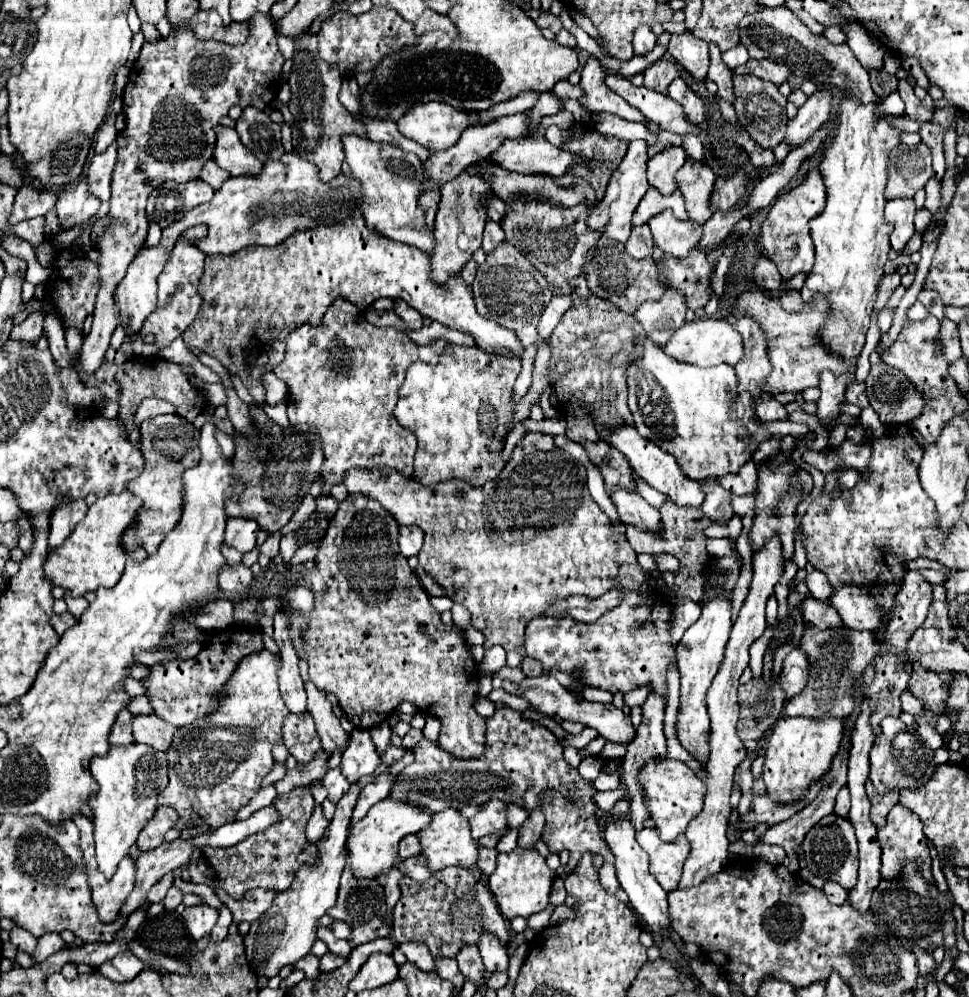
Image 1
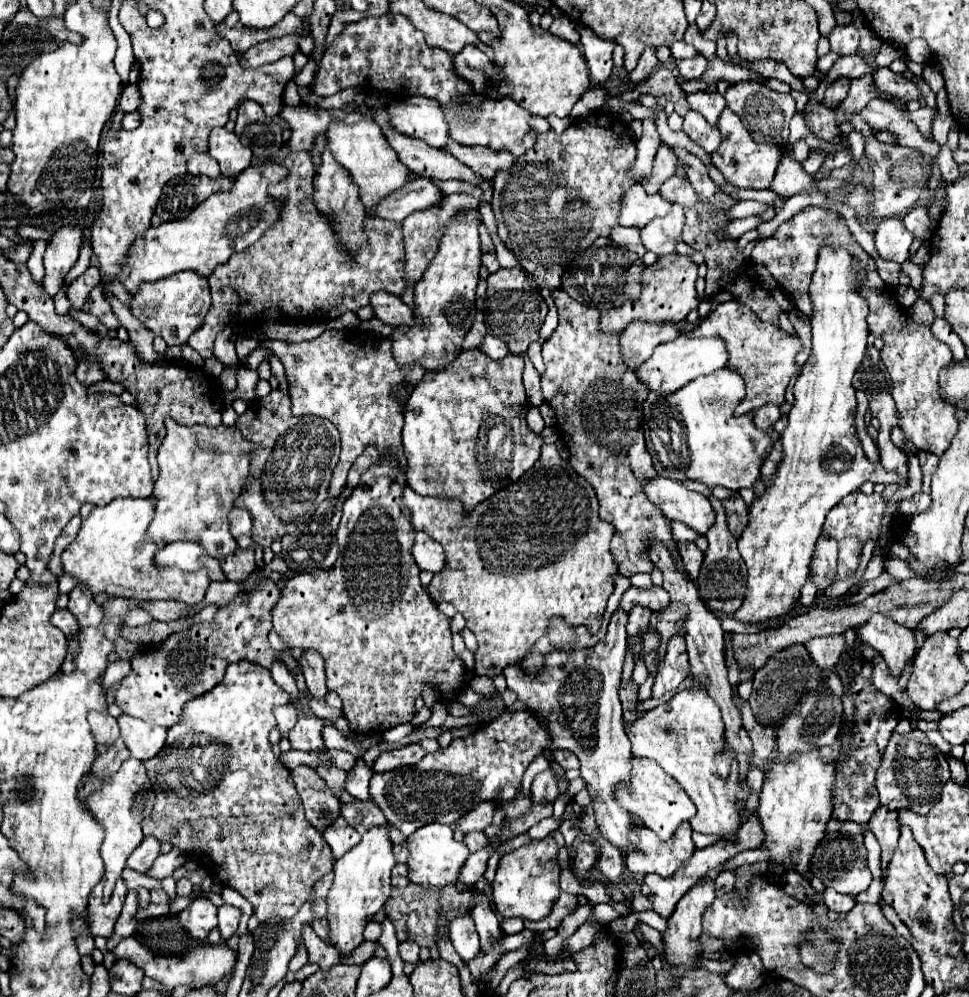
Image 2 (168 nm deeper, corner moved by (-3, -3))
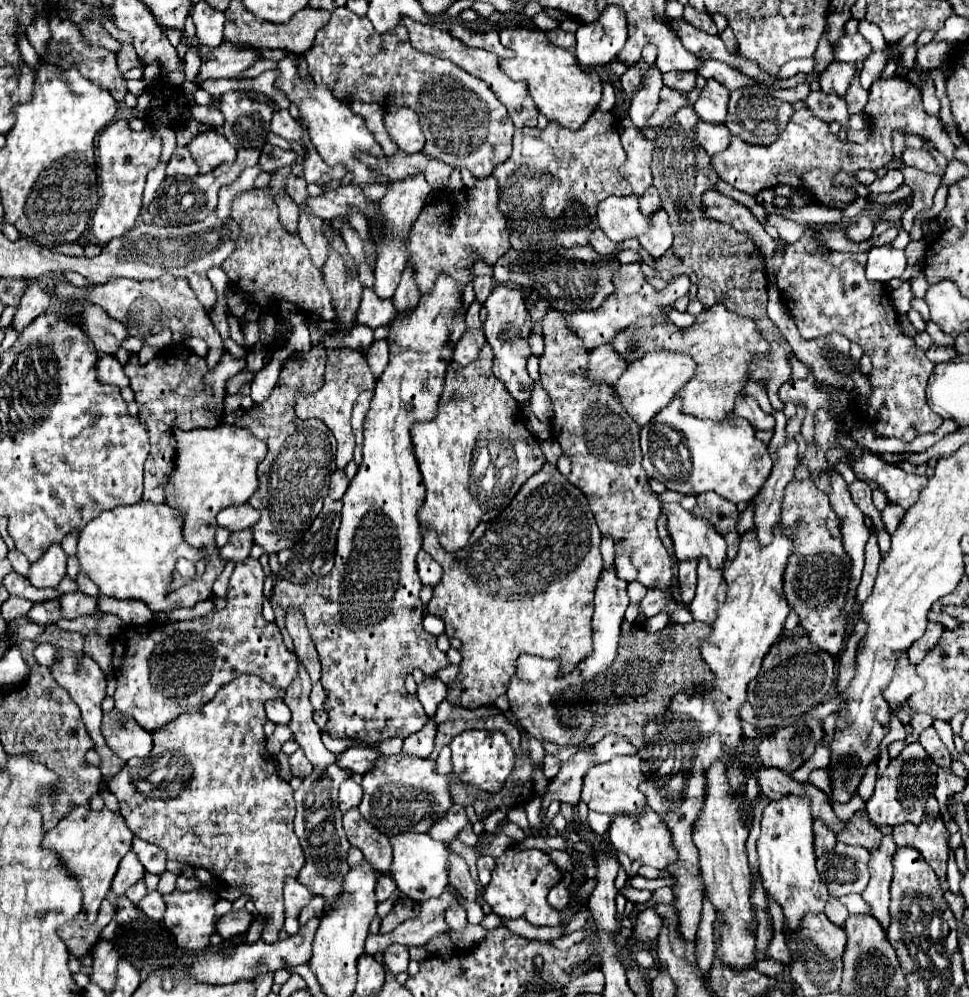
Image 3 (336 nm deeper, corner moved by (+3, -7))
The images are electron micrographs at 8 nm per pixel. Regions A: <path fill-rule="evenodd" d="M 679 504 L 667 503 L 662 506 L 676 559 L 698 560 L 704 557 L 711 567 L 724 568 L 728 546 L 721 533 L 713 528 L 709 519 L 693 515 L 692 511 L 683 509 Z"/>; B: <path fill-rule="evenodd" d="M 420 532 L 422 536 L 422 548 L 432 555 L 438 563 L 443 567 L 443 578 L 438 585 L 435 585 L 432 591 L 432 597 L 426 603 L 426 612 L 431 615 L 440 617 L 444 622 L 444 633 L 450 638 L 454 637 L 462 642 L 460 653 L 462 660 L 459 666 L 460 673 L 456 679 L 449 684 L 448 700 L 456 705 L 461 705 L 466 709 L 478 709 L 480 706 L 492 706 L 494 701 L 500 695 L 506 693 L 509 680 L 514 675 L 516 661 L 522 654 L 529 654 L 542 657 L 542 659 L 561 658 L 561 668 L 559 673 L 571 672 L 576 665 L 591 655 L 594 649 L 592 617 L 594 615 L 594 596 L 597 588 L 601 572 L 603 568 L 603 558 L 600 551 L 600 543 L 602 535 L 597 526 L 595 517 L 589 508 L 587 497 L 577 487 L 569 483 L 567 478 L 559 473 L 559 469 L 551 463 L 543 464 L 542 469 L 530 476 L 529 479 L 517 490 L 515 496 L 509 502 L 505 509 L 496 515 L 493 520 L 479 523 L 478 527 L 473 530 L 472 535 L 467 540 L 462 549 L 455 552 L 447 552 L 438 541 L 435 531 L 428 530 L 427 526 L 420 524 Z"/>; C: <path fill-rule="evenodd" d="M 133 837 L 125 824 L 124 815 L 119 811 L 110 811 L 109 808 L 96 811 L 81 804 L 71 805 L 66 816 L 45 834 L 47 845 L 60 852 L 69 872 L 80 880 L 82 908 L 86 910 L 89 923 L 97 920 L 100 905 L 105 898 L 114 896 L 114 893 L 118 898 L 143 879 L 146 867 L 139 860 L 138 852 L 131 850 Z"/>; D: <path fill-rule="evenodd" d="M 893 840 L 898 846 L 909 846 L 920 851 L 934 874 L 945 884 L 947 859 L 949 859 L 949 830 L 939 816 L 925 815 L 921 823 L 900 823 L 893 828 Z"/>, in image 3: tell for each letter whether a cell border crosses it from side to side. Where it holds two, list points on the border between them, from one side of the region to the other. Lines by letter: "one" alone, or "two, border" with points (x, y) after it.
A: one
B: one
C: two, border (130, 849), (119, 861), (109, 890), (111, 894)
D: one

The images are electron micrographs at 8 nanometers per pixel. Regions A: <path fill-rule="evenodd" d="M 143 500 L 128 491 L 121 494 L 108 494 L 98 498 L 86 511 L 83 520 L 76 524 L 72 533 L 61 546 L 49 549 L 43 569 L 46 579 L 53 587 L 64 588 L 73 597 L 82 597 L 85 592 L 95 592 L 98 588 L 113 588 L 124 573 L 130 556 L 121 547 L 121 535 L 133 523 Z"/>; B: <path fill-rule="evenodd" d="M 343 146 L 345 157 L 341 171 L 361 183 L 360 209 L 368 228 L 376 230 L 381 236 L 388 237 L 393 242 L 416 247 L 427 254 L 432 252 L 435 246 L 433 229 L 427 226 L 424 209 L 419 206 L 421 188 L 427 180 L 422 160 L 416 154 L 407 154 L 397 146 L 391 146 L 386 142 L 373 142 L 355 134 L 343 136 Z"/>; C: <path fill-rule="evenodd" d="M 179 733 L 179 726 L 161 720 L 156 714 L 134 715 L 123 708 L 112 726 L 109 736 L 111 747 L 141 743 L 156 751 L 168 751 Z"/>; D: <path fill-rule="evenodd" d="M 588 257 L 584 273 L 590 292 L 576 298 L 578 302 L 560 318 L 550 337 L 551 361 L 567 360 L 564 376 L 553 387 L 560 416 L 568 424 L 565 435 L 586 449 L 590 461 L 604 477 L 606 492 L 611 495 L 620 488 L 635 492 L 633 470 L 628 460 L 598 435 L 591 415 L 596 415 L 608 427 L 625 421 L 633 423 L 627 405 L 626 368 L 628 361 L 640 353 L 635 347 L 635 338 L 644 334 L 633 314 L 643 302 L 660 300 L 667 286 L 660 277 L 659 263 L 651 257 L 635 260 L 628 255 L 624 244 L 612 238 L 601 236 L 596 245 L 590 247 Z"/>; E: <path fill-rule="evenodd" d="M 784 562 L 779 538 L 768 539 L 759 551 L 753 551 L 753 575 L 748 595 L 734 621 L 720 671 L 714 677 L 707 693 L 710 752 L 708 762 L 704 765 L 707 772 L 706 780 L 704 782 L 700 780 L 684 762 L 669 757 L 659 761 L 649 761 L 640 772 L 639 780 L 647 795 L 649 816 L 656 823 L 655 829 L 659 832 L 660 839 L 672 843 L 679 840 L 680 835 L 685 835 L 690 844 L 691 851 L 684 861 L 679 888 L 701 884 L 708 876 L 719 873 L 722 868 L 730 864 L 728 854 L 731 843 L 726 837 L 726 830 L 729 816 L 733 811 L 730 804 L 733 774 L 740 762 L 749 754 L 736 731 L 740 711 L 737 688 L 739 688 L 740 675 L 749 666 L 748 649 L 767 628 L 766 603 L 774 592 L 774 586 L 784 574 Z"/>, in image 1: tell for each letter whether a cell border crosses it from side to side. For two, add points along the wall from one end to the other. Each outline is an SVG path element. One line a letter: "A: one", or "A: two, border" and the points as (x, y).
A: one
B: one
C: two, border (135, 715), (131, 720), (133, 742)
D: two, border (590, 291), (611, 303), (632, 315)
E: two, border (705, 781), (706, 790), (703, 796), (702, 809), (689, 823), (685, 834)

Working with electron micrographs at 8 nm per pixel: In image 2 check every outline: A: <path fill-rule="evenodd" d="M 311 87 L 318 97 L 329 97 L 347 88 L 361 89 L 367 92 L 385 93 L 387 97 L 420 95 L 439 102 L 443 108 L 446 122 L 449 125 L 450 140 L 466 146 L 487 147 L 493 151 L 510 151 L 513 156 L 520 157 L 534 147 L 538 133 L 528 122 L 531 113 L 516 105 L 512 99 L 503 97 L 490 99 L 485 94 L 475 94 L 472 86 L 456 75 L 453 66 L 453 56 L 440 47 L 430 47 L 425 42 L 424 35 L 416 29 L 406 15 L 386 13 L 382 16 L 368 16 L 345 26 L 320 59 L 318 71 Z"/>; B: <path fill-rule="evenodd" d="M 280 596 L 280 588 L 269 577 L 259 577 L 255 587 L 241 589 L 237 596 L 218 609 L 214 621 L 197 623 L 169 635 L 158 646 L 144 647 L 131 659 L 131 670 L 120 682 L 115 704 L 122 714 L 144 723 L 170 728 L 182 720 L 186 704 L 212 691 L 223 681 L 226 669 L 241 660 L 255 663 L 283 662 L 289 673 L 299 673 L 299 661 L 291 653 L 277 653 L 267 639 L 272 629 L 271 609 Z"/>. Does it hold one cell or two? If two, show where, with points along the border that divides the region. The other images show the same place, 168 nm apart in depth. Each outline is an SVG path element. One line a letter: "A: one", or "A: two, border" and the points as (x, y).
A: one
B: one

